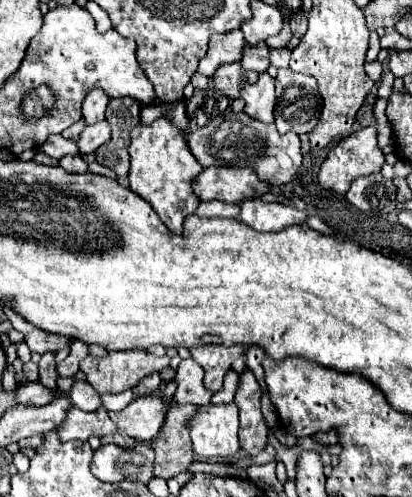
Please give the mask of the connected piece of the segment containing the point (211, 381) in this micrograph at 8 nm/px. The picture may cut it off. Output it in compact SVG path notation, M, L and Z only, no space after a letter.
M205 345L205 349L191 349L191 355L197 363L203 365L205 369L205 379L203 385L217 393L223 387L223 377L225 373L231 369L233 361L237 357L241 357L245 351L245 347L241 345L233 345L233 347L225 347L225 345Z

